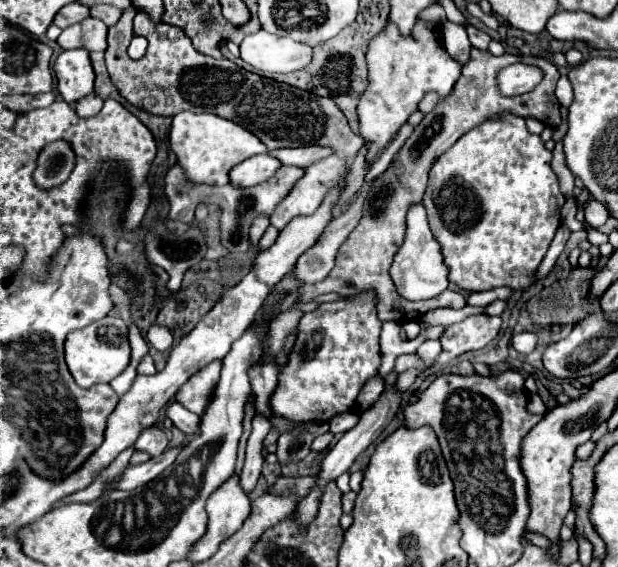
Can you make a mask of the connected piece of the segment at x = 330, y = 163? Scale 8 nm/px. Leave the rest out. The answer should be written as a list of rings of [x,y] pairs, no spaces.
[[[336,154],[304,168],[304,176],[298,180],[298,184],[294,184],[290,196],[286,196],[286,200],[282,200],[278,208],[274,208],[274,216],[270,216],[270,224],[282,230],[294,216],[312,214],[320,206],[328,188],[338,182],[344,168],[346,168],[346,160]]]

